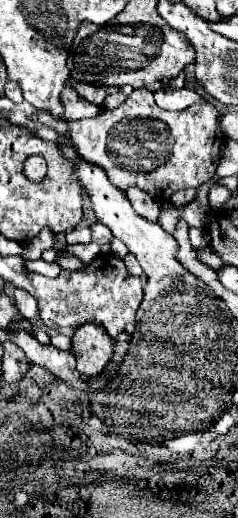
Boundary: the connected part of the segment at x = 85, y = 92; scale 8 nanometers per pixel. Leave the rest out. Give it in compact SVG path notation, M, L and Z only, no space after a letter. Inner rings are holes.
M69 81L69 85L75 87L79 97L83 97L83 99L95 103L95 105L101 105L103 99L107 97L107 91L103 87L99 87L99 85L93 85L93 83L71 83Z

